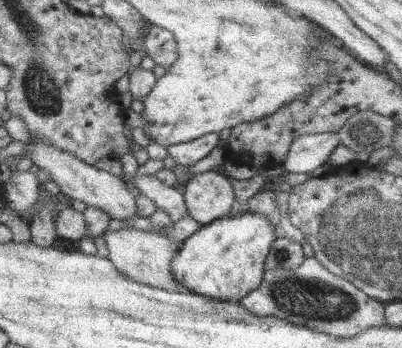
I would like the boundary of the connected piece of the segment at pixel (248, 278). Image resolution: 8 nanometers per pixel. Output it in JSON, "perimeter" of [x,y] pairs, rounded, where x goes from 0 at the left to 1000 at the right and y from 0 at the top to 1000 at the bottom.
{"perimeter":[[[617,606],[505,644],[453,695],[430,739],[430,799],[478,845],[550,868],[602,862],[647,825],[667,724],[694,672],[697,661],[664,624]]]}

